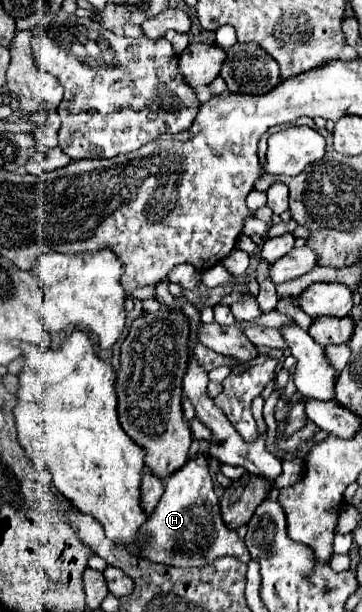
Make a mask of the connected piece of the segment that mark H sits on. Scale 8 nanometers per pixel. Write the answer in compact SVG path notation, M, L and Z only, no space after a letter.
M196 453L192 459L186 461L186 465L182 465L182 469L174 471L166 479L166 491L142 529L146 529L146 537L142 537L140 541L140 555L164 565L202 567L210 565L210 561L222 555L238 557L244 563L252 559L238 533L230 531L220 517L218 497L208 471L206 453Z

